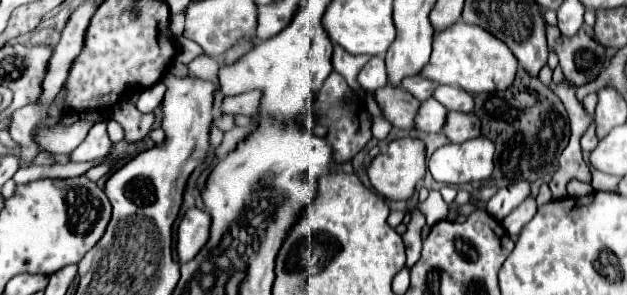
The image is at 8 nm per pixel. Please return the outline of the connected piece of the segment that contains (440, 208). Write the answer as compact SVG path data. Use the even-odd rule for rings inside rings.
M431 190L429 198L425 202L421 202L421 204L417 204L417 208L423 210L429 220L433 220L431 224L435 224L437 220L447 218L447 212L449 212L449 206L443 202L443 198L441 198L441 194L437 190ZM431 198L435 198L435 202L431 202Z

